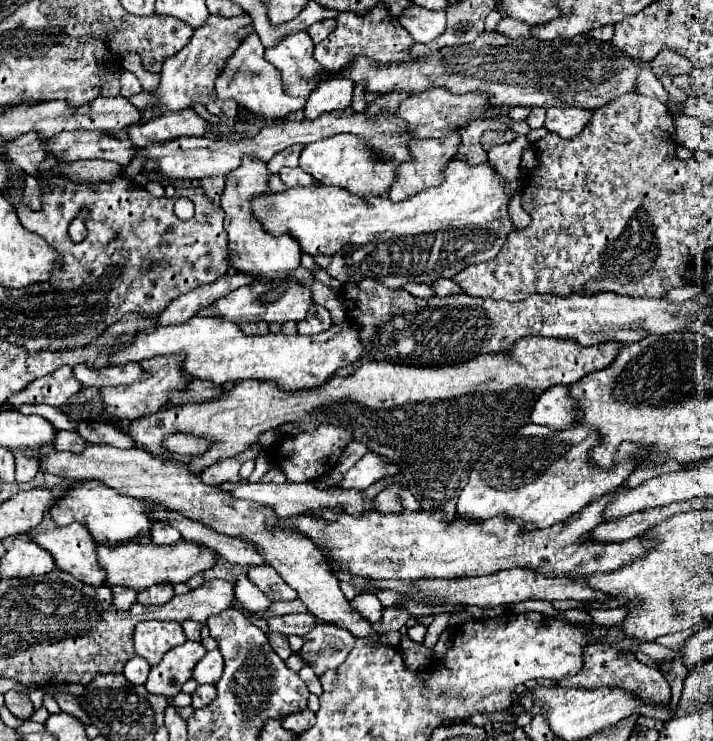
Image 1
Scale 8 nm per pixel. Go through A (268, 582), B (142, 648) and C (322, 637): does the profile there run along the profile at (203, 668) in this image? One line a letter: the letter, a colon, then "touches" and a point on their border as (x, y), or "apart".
A: apart
B: apart
C: apart

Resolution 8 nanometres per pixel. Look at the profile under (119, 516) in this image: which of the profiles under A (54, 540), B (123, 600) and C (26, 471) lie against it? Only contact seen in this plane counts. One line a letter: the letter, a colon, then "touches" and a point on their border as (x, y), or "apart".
A: touches (82, 525)
B: apart
C: apart

